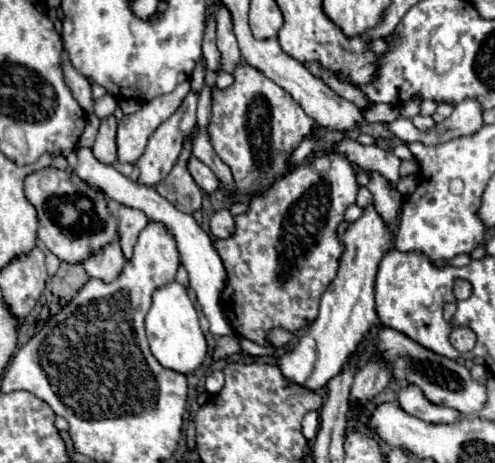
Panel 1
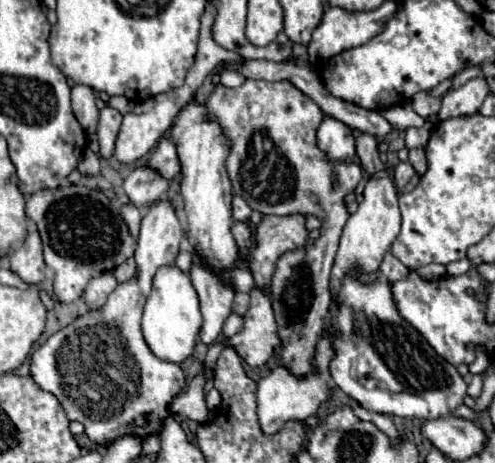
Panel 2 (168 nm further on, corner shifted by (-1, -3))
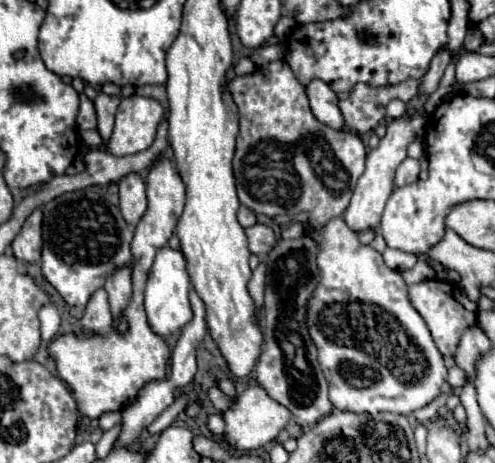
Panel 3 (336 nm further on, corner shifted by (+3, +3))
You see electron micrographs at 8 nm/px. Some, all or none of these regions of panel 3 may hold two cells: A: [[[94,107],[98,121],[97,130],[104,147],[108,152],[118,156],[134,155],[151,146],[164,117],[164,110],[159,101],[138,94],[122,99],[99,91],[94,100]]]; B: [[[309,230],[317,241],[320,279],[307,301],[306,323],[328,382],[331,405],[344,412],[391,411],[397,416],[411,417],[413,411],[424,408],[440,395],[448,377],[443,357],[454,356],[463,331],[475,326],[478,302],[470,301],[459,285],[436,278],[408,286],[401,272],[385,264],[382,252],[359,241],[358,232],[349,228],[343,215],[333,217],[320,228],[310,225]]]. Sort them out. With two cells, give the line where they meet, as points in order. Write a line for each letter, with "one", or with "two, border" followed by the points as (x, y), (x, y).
A: two, border (121, 98), (114, 115), (110, 137), (104, 144)
B: two, border (409, 286), (407, 295), (410, 302), (424, 321), (432, 341), (443, 356)

